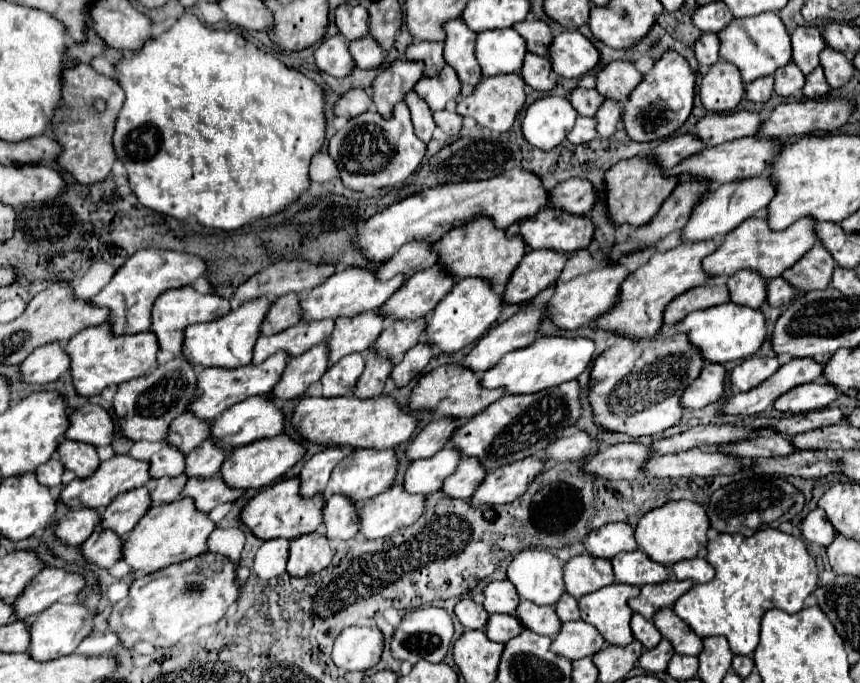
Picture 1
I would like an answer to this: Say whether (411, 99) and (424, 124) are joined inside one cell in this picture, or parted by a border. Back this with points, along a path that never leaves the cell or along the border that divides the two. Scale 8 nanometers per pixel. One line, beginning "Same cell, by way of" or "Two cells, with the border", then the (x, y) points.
Same cell, by way of (419, 112)

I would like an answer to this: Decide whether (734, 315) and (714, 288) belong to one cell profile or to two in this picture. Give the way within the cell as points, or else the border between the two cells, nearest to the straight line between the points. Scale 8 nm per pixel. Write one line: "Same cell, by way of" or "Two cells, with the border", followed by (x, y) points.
Two cells, with the border (665, 325), (673, 326), (675, 323), (680, 323), (692, 312), (705, 310), (720, 304), (727, 304), (731, 301)

